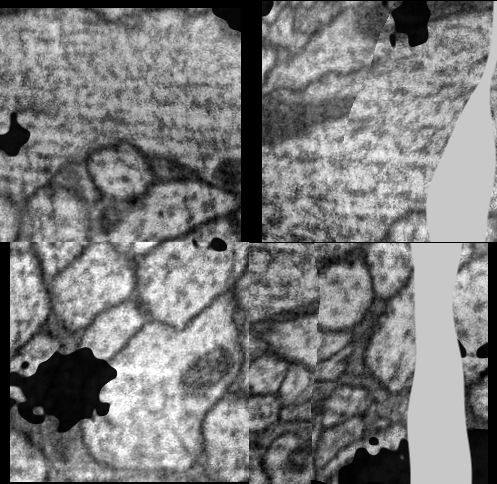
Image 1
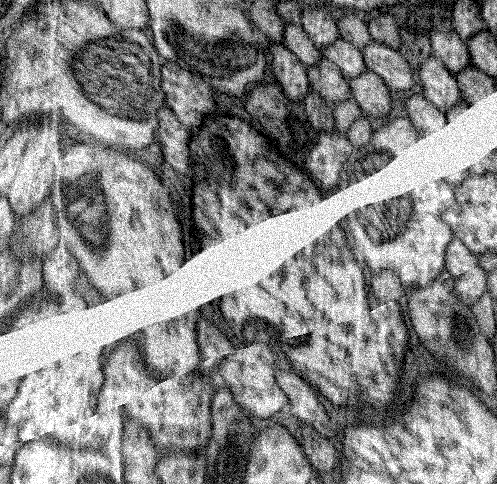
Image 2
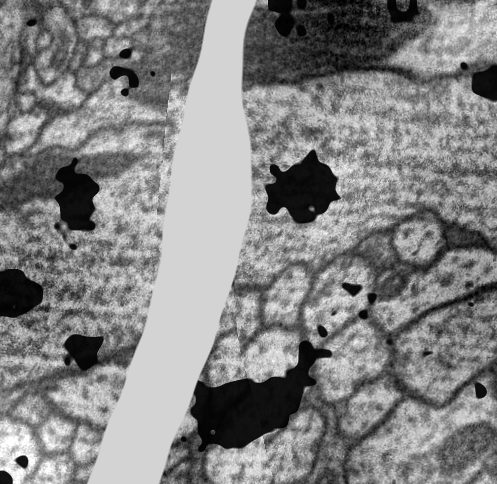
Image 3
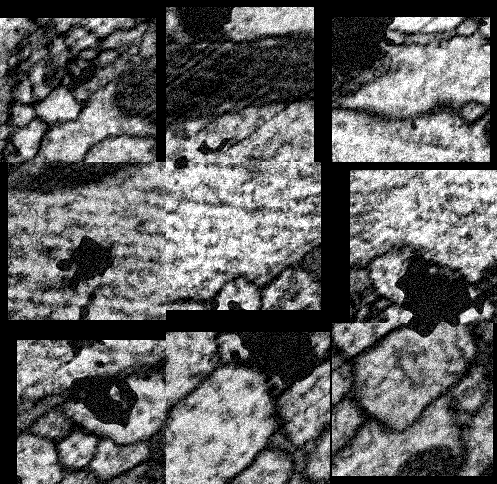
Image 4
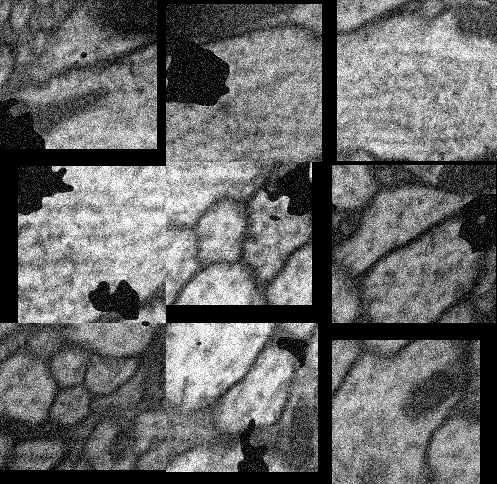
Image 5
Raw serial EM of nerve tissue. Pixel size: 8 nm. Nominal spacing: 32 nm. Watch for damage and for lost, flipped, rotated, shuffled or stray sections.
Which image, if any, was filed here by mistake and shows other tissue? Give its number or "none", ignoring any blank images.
2

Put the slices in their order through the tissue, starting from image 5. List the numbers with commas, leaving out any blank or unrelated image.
5, 1, 3, 4

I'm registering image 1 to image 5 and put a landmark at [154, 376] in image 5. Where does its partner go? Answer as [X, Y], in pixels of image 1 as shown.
[362, 350]

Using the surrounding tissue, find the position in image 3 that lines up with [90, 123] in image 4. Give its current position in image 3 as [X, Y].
[91, 110]

